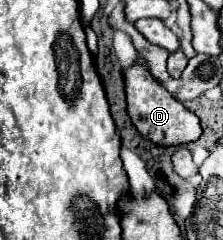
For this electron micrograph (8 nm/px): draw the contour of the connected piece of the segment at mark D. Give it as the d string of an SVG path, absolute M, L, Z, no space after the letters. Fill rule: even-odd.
M138 58L132 66L124 68L122 74L128 98L128 116L132 118L132 124L144 138L160 146L178 146L188 144L202 134L198 116L192 114L182 102L172 98L172 94L148 74L148 66L144 66L142 58Z

